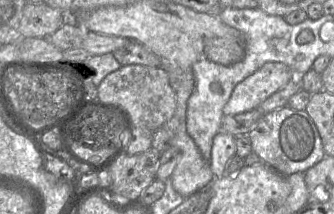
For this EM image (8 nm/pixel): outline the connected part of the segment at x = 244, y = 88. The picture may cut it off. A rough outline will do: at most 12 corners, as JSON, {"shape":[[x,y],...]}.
{"shape":[[267,62],[238,83],[224,115],[257,109],[297,75]]}

